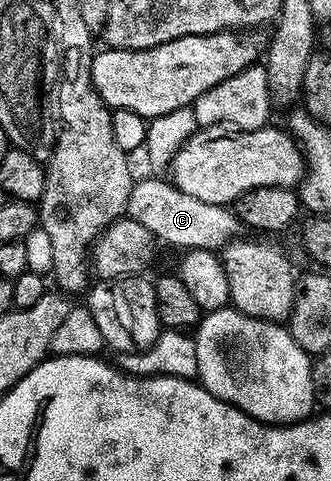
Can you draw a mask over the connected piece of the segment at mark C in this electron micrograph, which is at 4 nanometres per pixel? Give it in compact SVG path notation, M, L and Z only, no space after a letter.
M150 175L144 181L136 180L131 187L126 216L141 223L152 233L156 242L176 245L179 251L188 249L222 250L223 246L240 236L241 222L226 205L214 205L187 195L170 180Z

